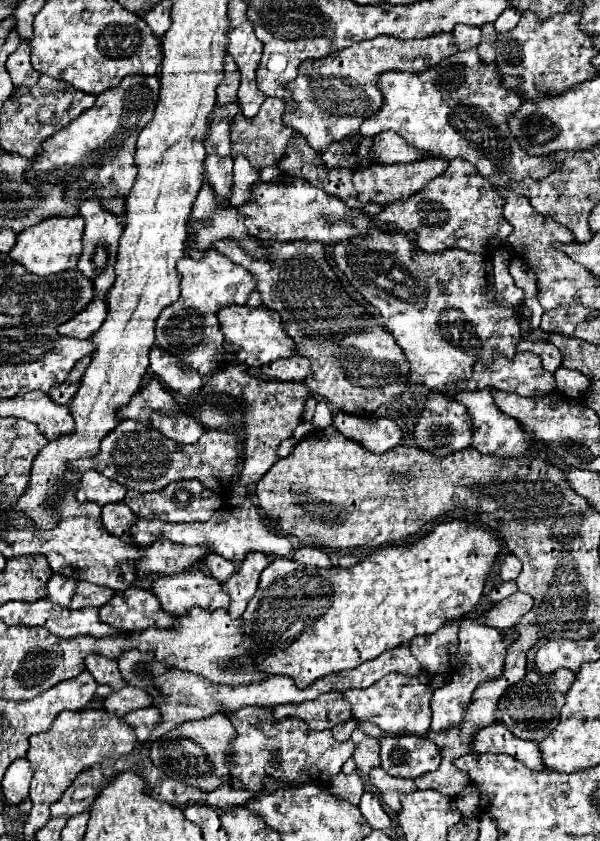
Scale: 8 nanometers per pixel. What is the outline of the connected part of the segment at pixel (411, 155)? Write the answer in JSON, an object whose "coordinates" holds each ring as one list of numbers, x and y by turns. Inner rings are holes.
{"coordinates":[[383,131,375,137,375,149,371,157,381,163,381,165,391,165,391,163,411,163,411,161,421,161,427,157,427,153,415,153,403,137,391,131]]}

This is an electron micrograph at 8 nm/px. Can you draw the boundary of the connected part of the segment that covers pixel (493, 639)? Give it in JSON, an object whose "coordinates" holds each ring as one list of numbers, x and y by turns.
{"coordinates":[[461,619,461,627,459,627,459,649,457,649,457,665,455,665,455,673,453,679,437,689,431,695,431,709,433,709,433,723,431,723,431,731,441,731,447,727,453,727,457,723,463,721,467,705,471,703,471,695,475,691,475,687,481,681,489,681,493,677,499,677,503,673,503,661,505,661,505,641,501,637,501,631,475,623,471,619]]}

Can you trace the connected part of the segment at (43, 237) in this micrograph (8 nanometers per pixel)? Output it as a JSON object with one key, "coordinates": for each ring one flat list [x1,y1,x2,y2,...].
{"coordinates":[[49,217,49,221,39,221,39,225,21,231,17,237,17,245,11,249,11,257,19,261,33,275,49,277,53,273,61,273,73,269,81,255,81,235,83,235,83,217]]}

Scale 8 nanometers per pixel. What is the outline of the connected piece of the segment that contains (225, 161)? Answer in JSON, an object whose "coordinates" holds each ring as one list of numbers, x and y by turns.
{"coordinates":[[209,155,205,159,205,173,207,179,213,187,213,191,219,197,231,197,231,187,233,187,233,159,231,157,219,157,219,155]]}

